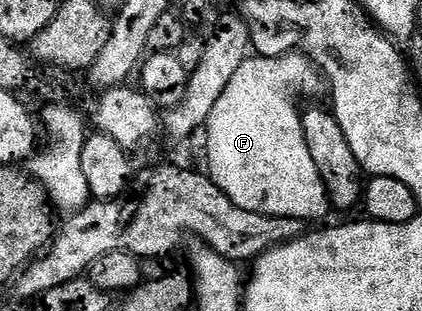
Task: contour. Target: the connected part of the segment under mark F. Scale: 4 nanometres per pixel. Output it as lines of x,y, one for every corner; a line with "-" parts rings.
302,53
282,55
276,59
249,57
241,65
241,69
237,69
237,73
233,73
233,81
229,81
229,85
225,85
225,93
221,93
221,101
217,101
217,105
213,105
213,113
209,117
205,128
208,167
206,167
206,170
209,172
212,181
225,193
225,197
229,197
229,201
233,201
233,205
237,205
241,209
249,209
249,213
261,213
262,215
272,215
273,217
293,217
304,221
326,217
327,211
329,212
327,190
317,173
317,165
313,165
313,157
309,157
309,145
305,145
305,133
303,132
303,116
300,108
295,108
295,94
298,93
299,87
305,94
315,95
319,91
319,83
321,87
321,72
319,68

